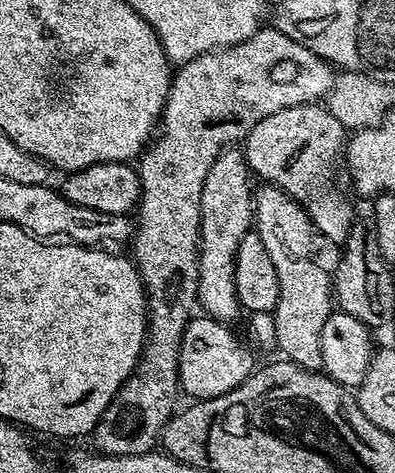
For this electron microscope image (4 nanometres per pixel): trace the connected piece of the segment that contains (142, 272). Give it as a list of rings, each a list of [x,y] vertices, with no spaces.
[[[259,28],[251,38],[238,42],[235,46],[209,50],[177,67],[170,85],[170,94],[166,98],[166,107],[162,109],[160,129],[136,166],[139,180],[142,181],[142,197],[136,207],[138,222],[136,218],[136,229],[132,234],[132,258],[143,283],[156,286],[166,283],[168,287],[174,287],[176,294],[171,298],[168,308],[153,309],[149,313],[148,341],[143,347],[143,356],[134,373],[114,393],[109,408],[102,413],[92,431],[93,449],[97,453],[112,456],[151,453],[159,445],[162,430],[175,409],[174,401],[180,395],[180,347],[184,342],[182,333],[190,322],[190,313],[198,306],[198,243],[202,241],[202,189],[208,168],[212,168],[216,156],[223,150],[245,140],[252,128],[264,120],[264,116],[272,116],[272,112],[280,112],[284,108],[305,106],[325,99],[334,89],[335,77],[329,62],[316,56],[304,44],[273,28]]]

